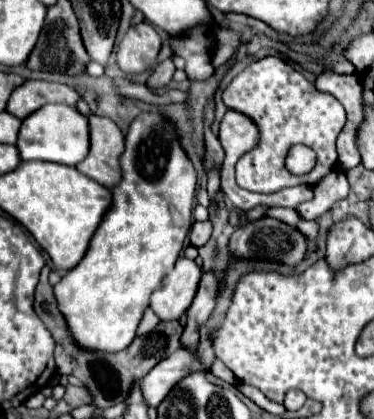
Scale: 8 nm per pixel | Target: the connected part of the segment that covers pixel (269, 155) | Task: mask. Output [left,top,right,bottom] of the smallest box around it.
[223,57,346,193]

